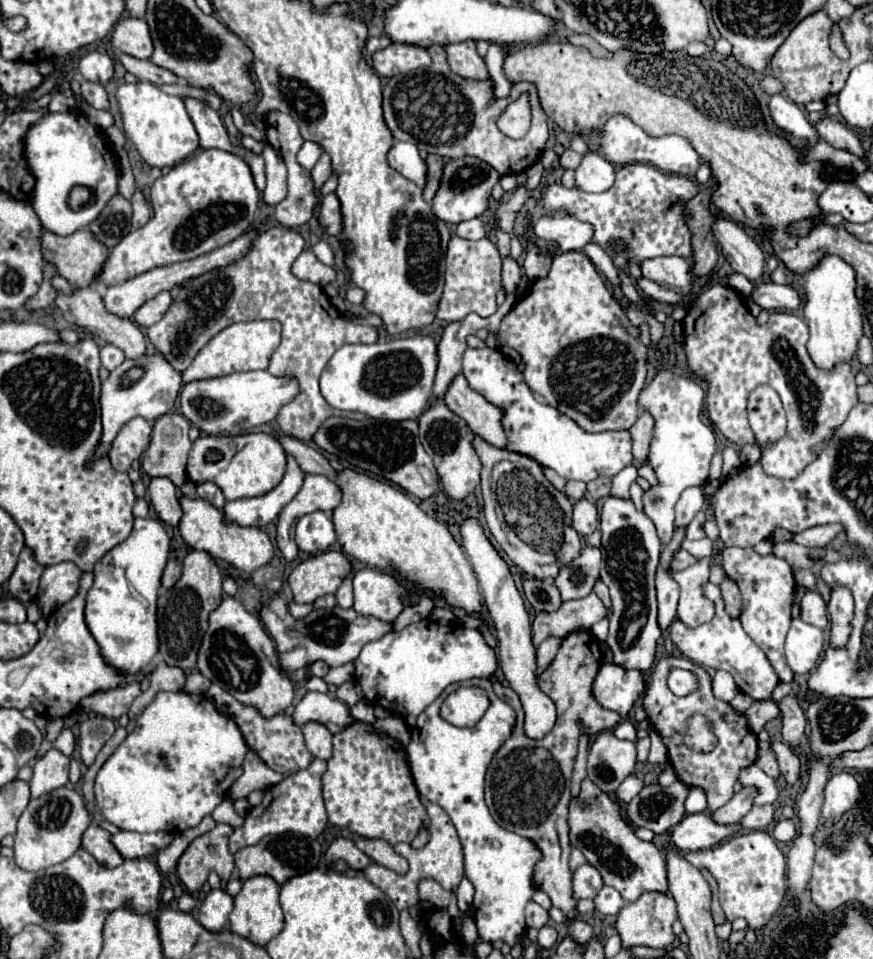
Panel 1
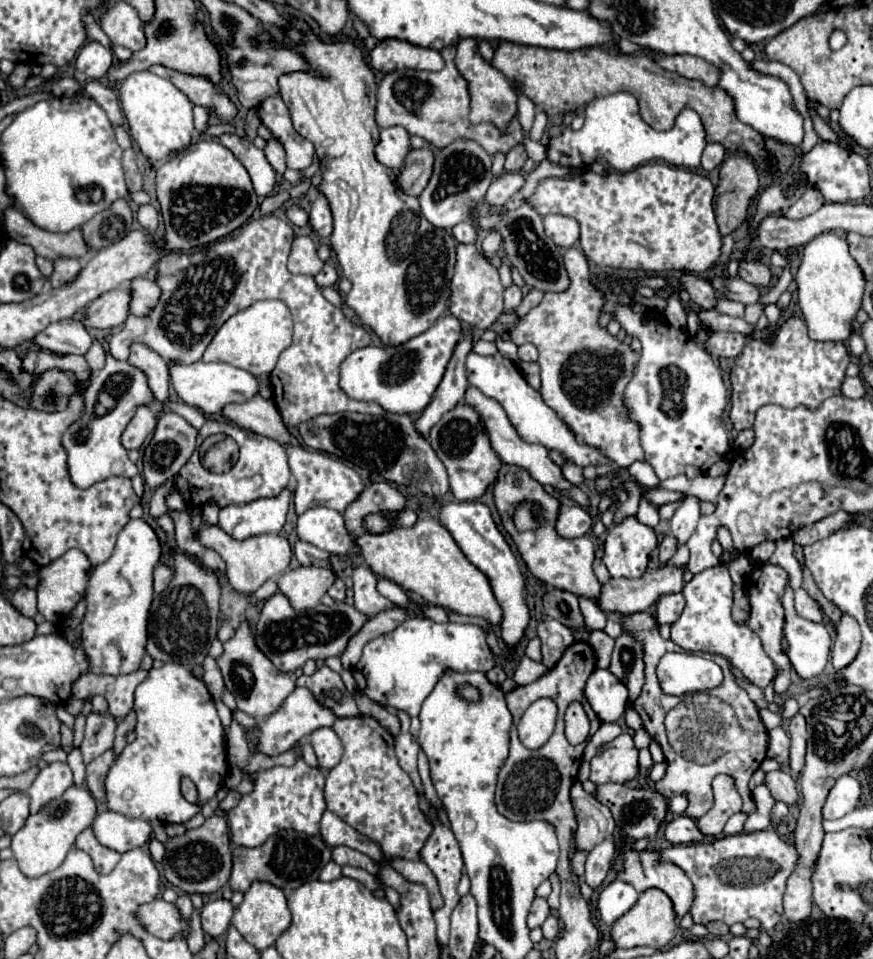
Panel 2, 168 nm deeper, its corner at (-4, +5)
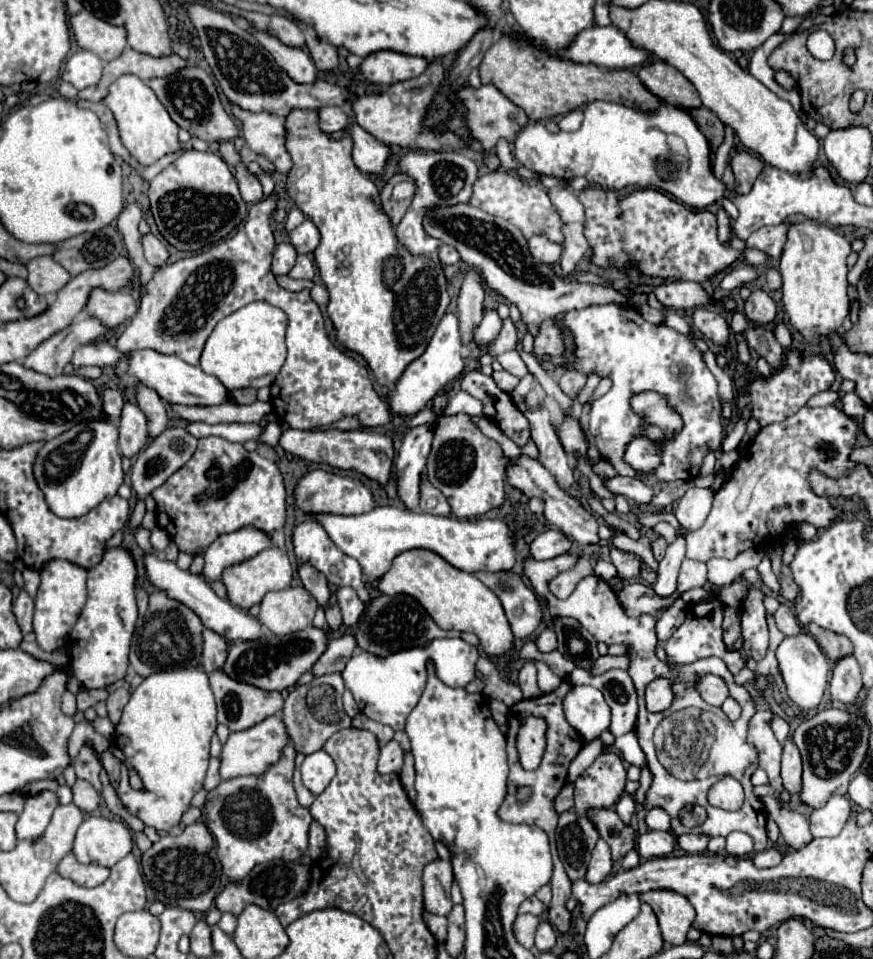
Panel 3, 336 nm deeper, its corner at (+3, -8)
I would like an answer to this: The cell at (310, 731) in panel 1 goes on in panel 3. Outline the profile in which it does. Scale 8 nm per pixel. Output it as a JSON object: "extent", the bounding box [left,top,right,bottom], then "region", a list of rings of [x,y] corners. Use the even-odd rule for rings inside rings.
{"extent":[300,749,336,795],"region":[[[320,749],[320,751],[306,755],[300,771],[302,771],[304,785],[314,795],[318,795],[328,787],[328,783],[336,775],[336,765],[334,765],[334,759],[324,749]]]}

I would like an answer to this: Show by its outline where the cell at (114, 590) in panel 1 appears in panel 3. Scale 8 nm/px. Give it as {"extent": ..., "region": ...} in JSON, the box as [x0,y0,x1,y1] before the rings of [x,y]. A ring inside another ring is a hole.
{"extent":[68,547,138,689],"region":[[[112,547],[104,559],[88,571],[88,601],[70,633],[68,655],[74,677],[86,685],[86,689],[102,689],[118,679],[126,677],[128,653],[132,645],[134,625],[138,619],[136,585],[138,569],[128,549]]]}

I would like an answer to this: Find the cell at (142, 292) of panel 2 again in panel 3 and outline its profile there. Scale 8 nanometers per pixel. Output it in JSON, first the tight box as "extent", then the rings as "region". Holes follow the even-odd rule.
{"extent":[86,289,138,329],"region":[[[94,289],[90,293],[86,311],[100,319],[106,327],[116,329],[124,323],[128,323],[138,313],[138,301],[132,293],[118,291],[118,293],[106,293],[102,289]]]}

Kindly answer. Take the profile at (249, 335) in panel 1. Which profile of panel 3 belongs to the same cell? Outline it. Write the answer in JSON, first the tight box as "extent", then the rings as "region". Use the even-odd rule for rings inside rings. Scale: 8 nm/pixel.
{"extent":[200,301,286,391],"region":[[[254,301],[232,315],[224,317],[210,333],[200,357],[200,369],[216,375],[228,391],[234,389],[260,389],[272,385],[280,367],[286,361],[286,313],[264,301]]]}

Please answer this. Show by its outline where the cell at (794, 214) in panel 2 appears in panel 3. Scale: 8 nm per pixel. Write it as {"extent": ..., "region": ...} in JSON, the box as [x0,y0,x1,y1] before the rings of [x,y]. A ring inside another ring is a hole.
{"extent":[746,223,792,259],"region":[[[780,223],[774,227],[760,227],[746,239],[746,247],[756,247],[764,253],[768,253],[772,259],[778,259],[784,243],[788,239],[788,229],[792,223]]]}

